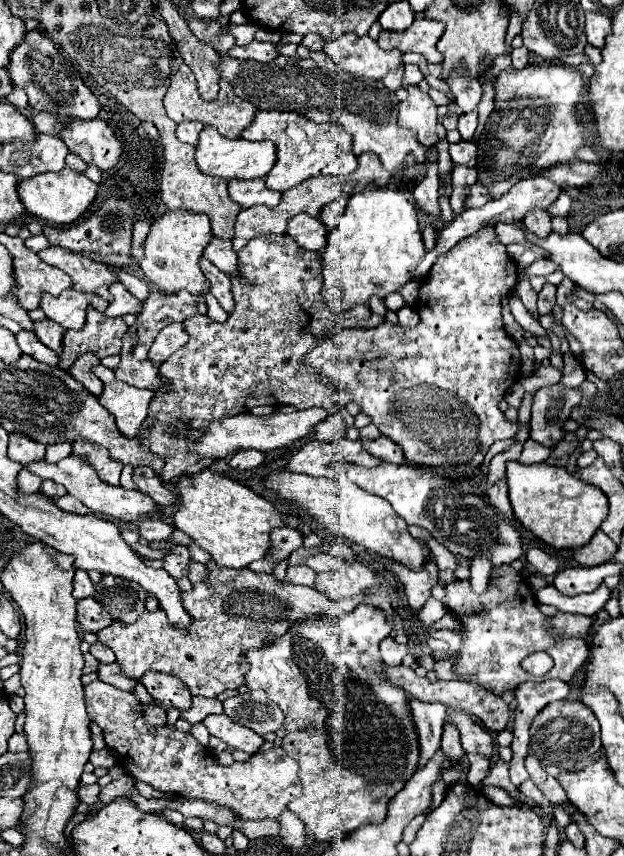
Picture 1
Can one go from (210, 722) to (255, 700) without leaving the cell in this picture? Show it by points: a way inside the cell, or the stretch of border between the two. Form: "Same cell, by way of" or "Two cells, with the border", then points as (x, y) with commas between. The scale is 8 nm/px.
Two cells, with the border (223, 714), (230, 717), (234, 723), (239, 723), (262, 736)

